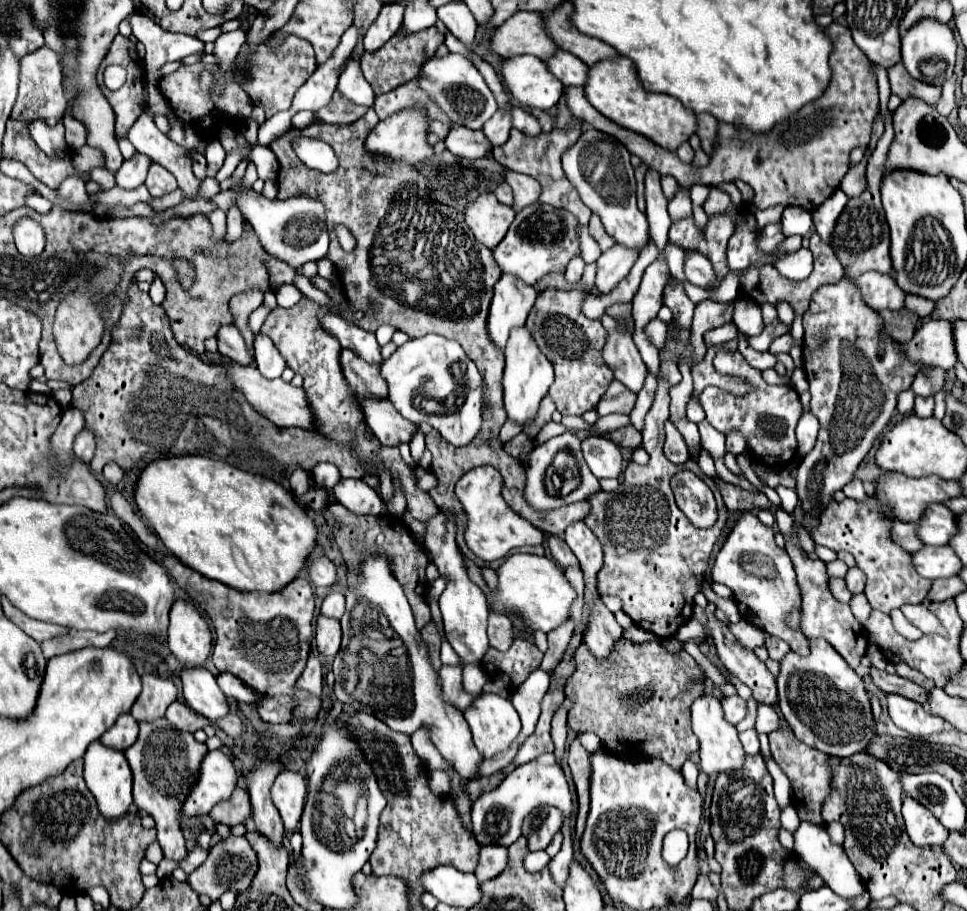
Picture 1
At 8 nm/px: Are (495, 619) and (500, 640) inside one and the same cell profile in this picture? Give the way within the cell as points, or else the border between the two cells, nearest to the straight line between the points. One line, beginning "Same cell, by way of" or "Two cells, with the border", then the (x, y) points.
Same cell, by way of (504, 627)

